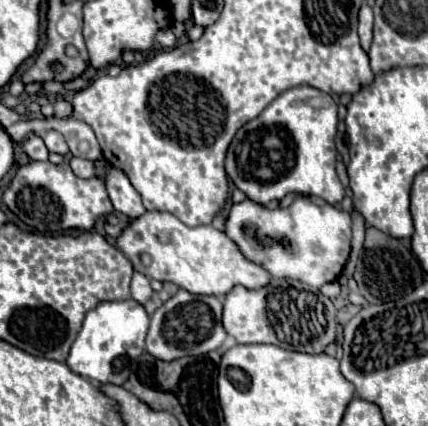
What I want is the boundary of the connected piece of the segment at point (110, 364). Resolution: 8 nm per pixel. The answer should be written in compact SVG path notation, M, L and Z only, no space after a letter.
M132 298L100 302L84 318L82 330L70 348L66 364L80 376L100 382L122 386L128 380L130 364L144 352L144 338L148 332L148 314L144 306Z

